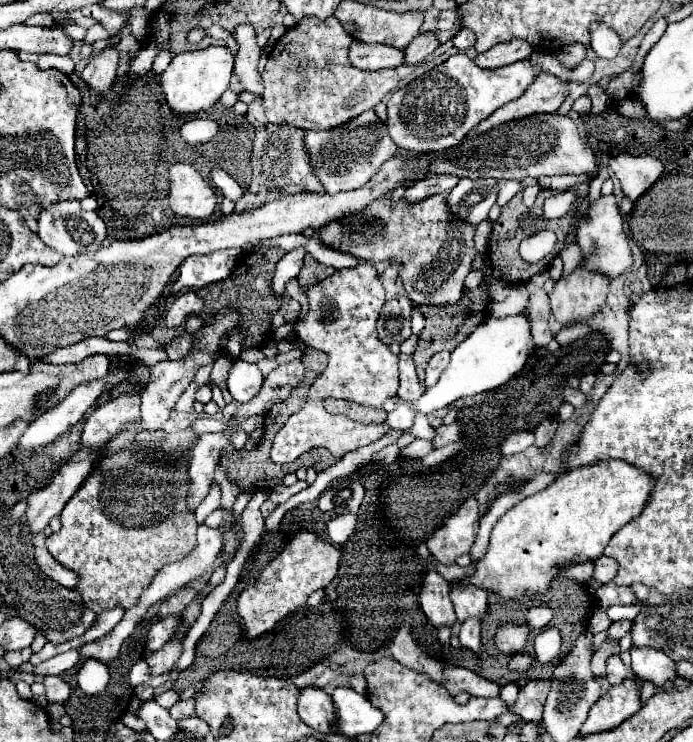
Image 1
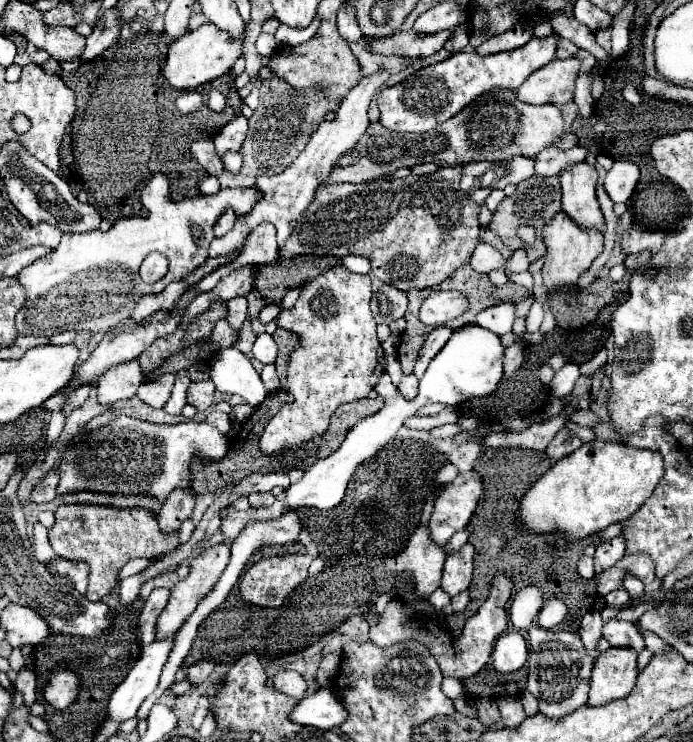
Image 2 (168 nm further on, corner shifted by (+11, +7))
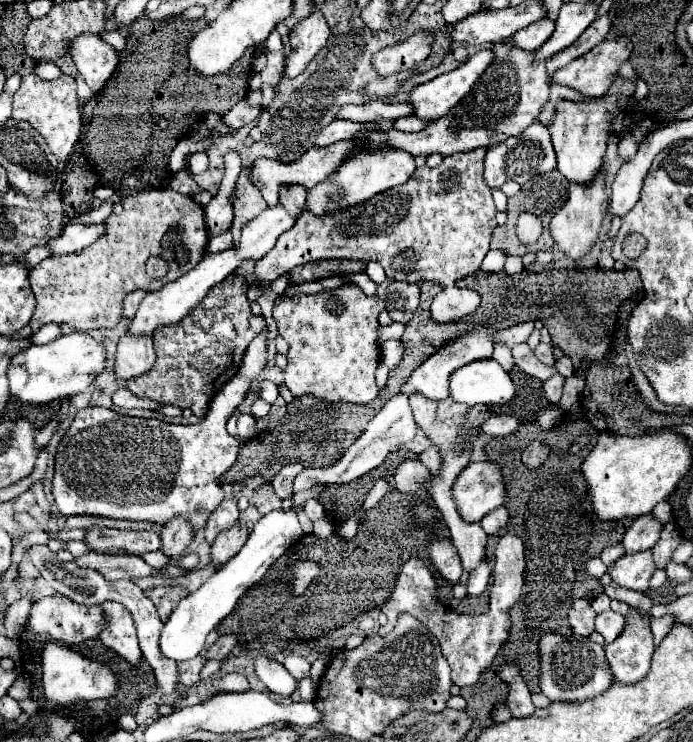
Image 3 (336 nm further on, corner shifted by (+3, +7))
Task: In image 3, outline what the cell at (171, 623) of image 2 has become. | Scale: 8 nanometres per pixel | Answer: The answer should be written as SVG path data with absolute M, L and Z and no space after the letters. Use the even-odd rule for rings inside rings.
M234 523L230 529L224 529L212 543L212 565L224 565L230 561L246 539L248 529L242 523Z

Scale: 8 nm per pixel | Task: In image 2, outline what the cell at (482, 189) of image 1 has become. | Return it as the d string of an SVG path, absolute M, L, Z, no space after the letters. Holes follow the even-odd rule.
M514 157L512 161L464 165L460 189L470 195L472 201L484 203L492 189L504 189L508 183L520 183L534 173L534 157Z

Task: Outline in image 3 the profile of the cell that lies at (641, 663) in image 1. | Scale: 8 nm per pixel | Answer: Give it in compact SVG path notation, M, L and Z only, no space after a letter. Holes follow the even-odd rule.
M612 609L596 615L596 631L606 639L606 643L612 643L618 635L620 629L624 629L624 617Z

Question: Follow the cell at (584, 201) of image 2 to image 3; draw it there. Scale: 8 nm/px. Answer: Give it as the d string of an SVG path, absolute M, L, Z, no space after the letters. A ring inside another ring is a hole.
M618 77L610 85L608 93L600 99L590 99L580 103L560 99L556 103L556 115L548 129L558 155L558 171L564 177L568 177L568 181L588 183L592 181L592 177L596 177L602 165L602 157L606 153L606 141L610 137L610 119L626 109L634 91L636 91L636 79Z

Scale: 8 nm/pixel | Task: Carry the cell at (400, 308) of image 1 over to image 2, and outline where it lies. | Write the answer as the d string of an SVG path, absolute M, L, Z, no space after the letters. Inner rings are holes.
M382 285L372 297L372 315L376 323L390 325L392 321L404 317L408 299L404 291L398 291L392 285Z

